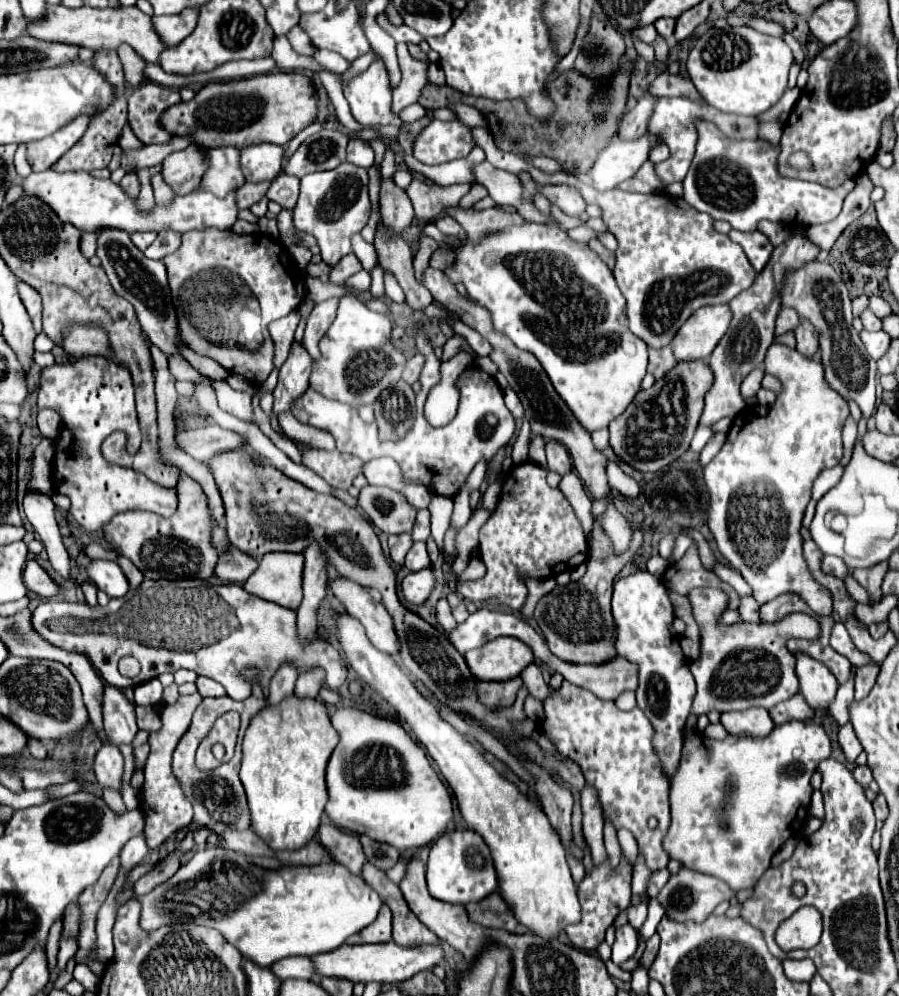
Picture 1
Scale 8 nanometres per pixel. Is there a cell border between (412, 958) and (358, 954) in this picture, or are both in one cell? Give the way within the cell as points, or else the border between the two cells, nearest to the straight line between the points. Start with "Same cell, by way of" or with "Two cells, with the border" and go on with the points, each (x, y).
Same cell, by way of (385, 956)

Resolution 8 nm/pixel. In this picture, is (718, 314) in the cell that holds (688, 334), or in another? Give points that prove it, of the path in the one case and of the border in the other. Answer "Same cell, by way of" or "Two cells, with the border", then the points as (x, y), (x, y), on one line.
Same cell, by way of (701, 326)

